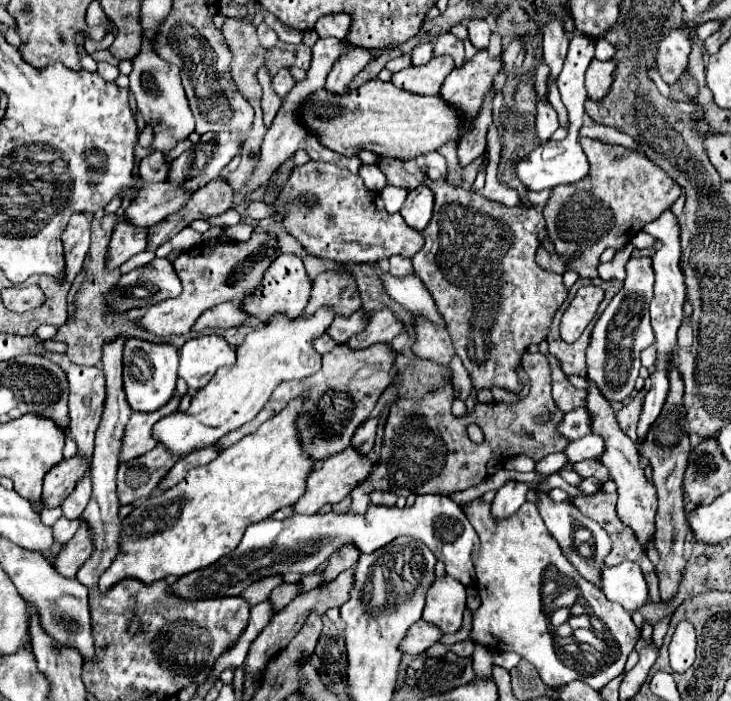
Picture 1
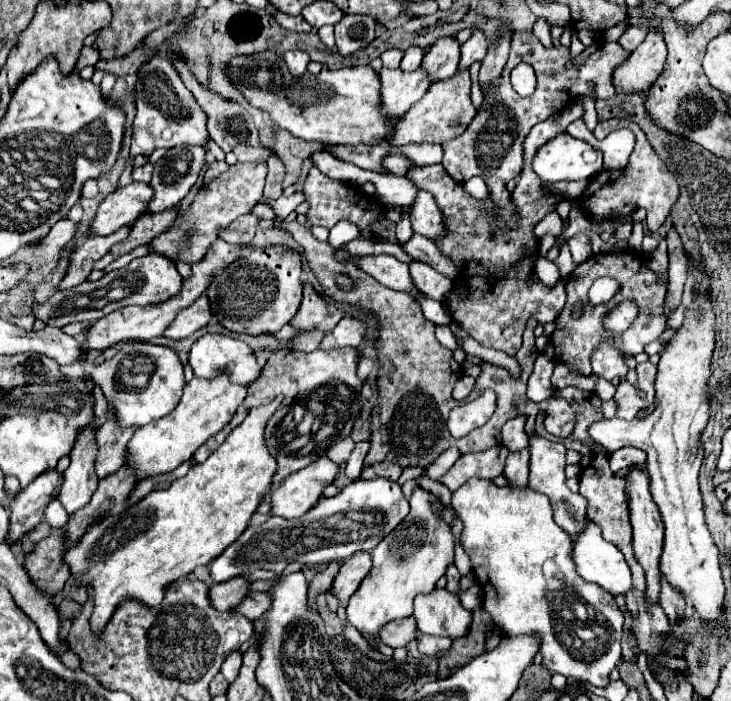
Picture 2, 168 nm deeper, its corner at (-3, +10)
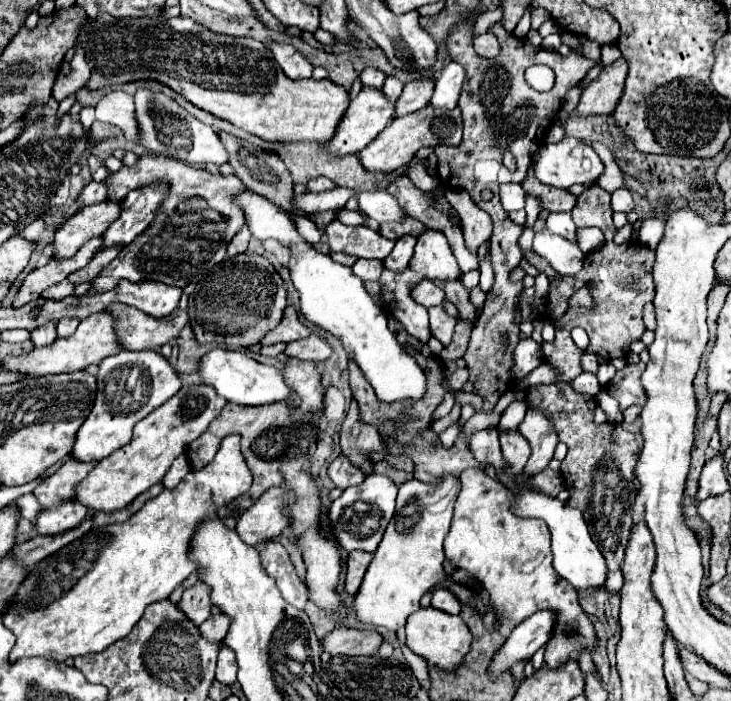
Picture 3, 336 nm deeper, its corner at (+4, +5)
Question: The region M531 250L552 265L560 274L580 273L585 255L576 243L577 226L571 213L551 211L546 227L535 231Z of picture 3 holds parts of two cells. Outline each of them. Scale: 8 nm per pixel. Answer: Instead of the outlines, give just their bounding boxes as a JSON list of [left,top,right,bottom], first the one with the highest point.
[[546,211,577,241],[531,227,585,274]]

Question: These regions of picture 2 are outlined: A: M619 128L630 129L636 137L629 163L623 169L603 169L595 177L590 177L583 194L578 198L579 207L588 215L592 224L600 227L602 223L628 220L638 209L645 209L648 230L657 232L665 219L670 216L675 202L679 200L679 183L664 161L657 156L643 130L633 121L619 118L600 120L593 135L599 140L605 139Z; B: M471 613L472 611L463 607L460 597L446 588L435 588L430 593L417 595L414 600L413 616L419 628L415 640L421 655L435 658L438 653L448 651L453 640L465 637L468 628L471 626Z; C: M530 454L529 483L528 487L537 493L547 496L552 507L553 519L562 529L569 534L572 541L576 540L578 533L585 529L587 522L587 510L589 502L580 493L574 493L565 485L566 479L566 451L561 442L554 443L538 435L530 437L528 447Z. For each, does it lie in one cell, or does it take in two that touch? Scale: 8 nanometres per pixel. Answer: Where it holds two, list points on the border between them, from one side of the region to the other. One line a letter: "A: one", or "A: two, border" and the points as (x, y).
A: one
B: two, border (419, 631), (436, 636), (451, 636), (455, 638)
C: one

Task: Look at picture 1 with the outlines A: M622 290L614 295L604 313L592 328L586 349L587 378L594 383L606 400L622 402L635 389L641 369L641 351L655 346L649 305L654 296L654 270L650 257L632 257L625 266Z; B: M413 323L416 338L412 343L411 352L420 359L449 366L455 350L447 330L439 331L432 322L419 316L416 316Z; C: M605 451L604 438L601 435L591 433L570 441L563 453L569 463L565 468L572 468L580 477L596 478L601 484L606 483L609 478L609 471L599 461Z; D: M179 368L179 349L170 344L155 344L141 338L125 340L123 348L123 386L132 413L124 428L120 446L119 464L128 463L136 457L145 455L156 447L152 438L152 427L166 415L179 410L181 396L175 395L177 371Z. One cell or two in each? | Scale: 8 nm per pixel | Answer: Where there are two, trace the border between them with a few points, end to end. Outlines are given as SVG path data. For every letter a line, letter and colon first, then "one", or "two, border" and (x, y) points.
A: one
B: one
C: two, border (598, 460), (592, 458), (569, 462)
D: two, border (175, 395), (166, 404), (152, 412), (132, 412)

